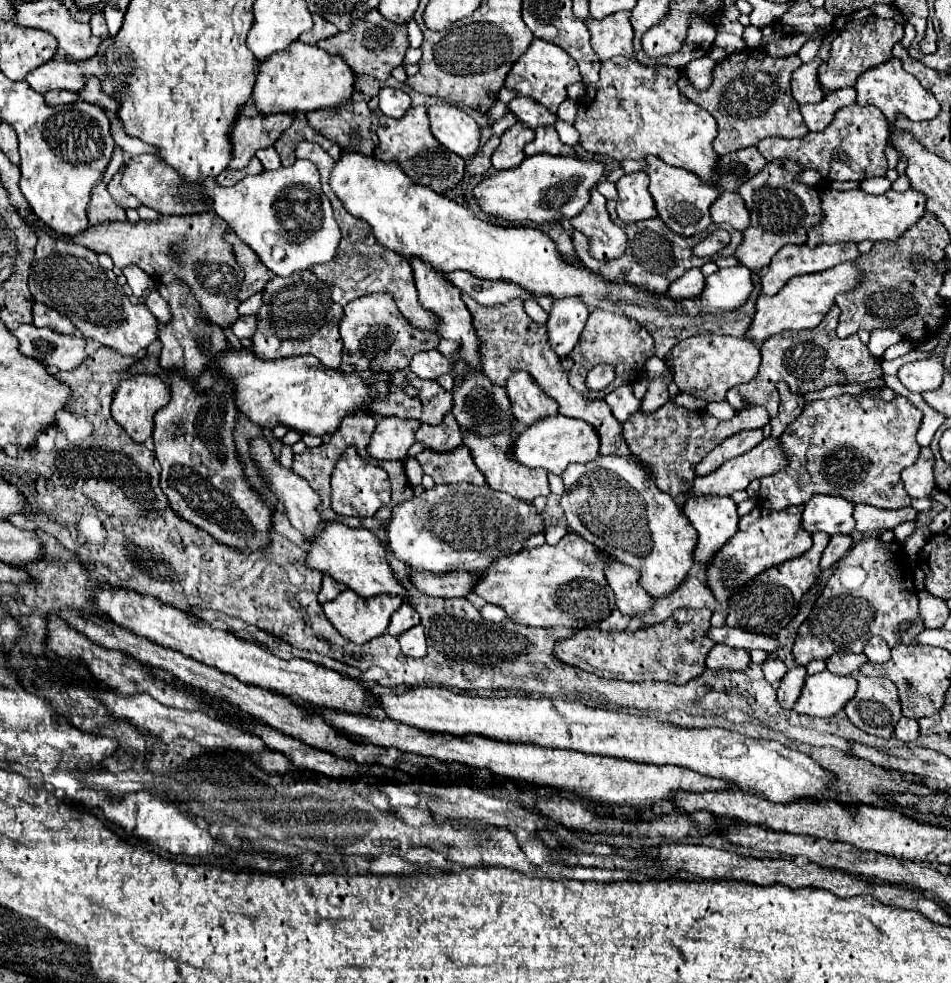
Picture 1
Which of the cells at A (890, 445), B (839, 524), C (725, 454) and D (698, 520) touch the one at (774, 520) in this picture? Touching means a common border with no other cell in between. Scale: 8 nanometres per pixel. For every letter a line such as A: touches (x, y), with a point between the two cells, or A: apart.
A: touches (778, 510)
B: touches (800, 522)
C: apart
D: touches (727, 540)

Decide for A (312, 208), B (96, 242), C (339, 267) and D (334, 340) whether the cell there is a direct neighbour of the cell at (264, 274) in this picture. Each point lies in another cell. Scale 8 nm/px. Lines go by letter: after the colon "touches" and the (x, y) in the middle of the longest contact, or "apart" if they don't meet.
A: touches (252, 250)
B: touches (238, 264)
C: apart
D: touches (267, 282)

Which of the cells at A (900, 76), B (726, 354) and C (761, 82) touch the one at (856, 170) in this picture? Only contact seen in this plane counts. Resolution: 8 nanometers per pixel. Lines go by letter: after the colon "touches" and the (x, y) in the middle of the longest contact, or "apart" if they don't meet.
A: touches (874, 106)
B: apart
C: touches (783, 137)

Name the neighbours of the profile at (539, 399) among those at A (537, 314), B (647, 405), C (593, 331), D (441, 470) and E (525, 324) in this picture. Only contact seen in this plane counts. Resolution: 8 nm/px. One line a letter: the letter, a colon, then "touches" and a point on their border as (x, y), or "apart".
A: apart
B: apart
C: apart
D: apart
E: touches (536, 386)

